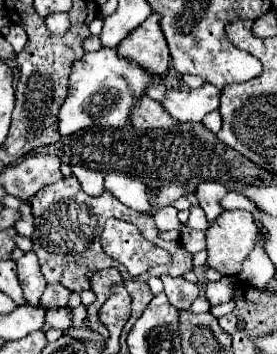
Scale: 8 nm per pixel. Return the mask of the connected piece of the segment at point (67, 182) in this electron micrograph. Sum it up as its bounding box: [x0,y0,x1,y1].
[29,176,193,292]

